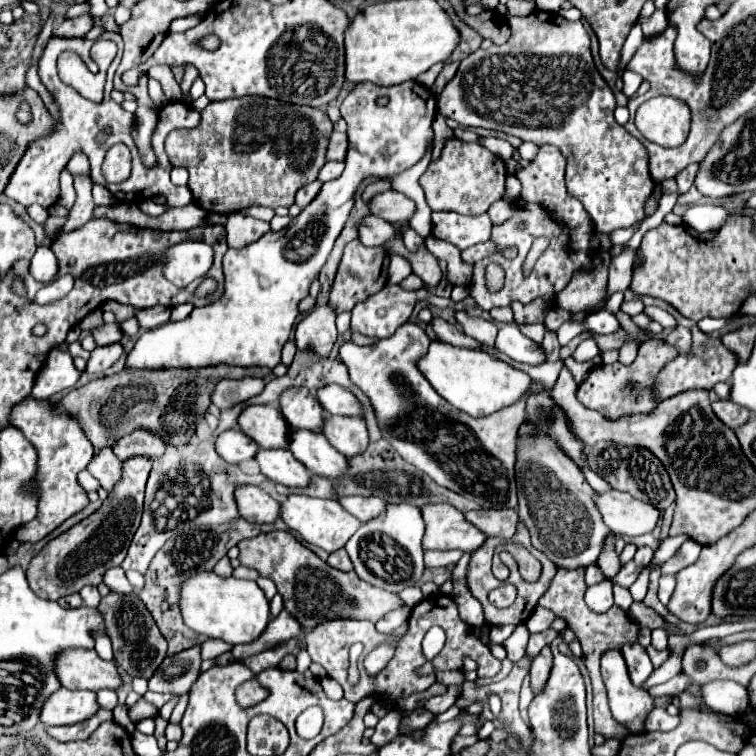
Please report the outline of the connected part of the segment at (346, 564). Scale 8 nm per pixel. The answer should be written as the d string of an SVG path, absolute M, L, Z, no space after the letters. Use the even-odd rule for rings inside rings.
M343 548L333 552L333 554L329 554L327 564L337 568L337 570L343 570L343 572L351 572L353 570L353 564L351 564L351 560L349 560L349 556L347 556L347 552Z

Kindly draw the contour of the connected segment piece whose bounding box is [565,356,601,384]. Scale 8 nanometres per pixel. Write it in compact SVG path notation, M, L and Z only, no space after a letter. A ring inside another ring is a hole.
M595 356L593 360L583 362L583 364L575 362L573 358L567 358L567 360L565 360L565 366L567 366L567 370L571 372L573 380L575 380L577 384L581 384L581 382L587 378L587 372L589 372L593 366L601 366L601 356Z

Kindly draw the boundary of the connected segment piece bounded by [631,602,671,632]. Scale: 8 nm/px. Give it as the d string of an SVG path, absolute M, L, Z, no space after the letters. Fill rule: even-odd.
M635 602L633 606L631 606L631 618L637 622L637 624L641 624L641 626L647 626L647 628L665 628L665 630L669 630L671 632L671 628L669 628L669 624L657 614L657 612L653 612L651 608L647 608L643 602Z

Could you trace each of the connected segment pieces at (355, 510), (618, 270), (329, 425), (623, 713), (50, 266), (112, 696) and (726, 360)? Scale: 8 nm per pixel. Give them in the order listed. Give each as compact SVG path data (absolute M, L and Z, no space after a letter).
M345 496L345 498L339 498L339 504L361 522L371 520L385 510L385 500L377 496Z
M625 248L619 256L611 259L607 282L609 296L617 290L627 290L629 288L632 280L633 258L635 258L635 252Z
M325 416L321 434L335 446L337 452L341 452L347 458L359 456L365 452L369 438L367 438L367 428L361 418L353 416Z
M607 650L601 656L601 674L609 696L613 718L627 726L629 734L643 732L643 720L653 708L653 698L647 690L631 684L627 664L619 650Z
M39 246L35 256L31 258L31 272L37 278L51 278L57 272L57 260L55 254L51 252L51 248L47 246Z
M97 690L97 704L101 708L113 710L117 706L117 694L113 690Z
M699 328L693 330L693 342L691 342L691 350L687 354L679 354L675 356L675 360L667 362L663 366L663 370L659 372L659 376L655 378L655 384L651 388L653 396L657 400L665 400L675 396L677 392L685 392L691 388L705 388L711 390L713 384L717 382L727 382L731 378L733 368L737 366L739 358L735 356L735 352L727 350L719 338L713 338L705 332L701 332Z

